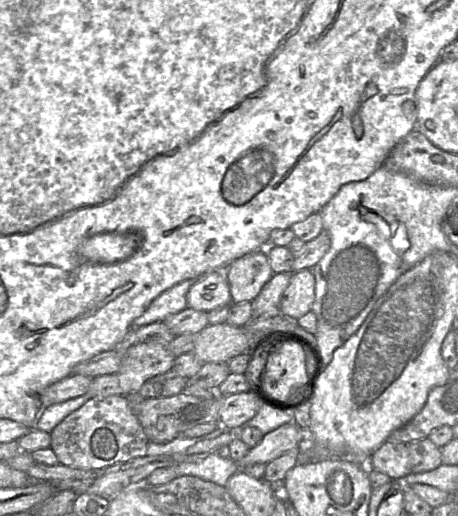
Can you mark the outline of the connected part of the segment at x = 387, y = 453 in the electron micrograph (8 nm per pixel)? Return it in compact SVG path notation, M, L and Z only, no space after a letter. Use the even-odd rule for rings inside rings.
M386 441L371 455L368 465L370 469L378 470L387 474L391 479L403 482L403 478L411 473L411 460L408 444Z

